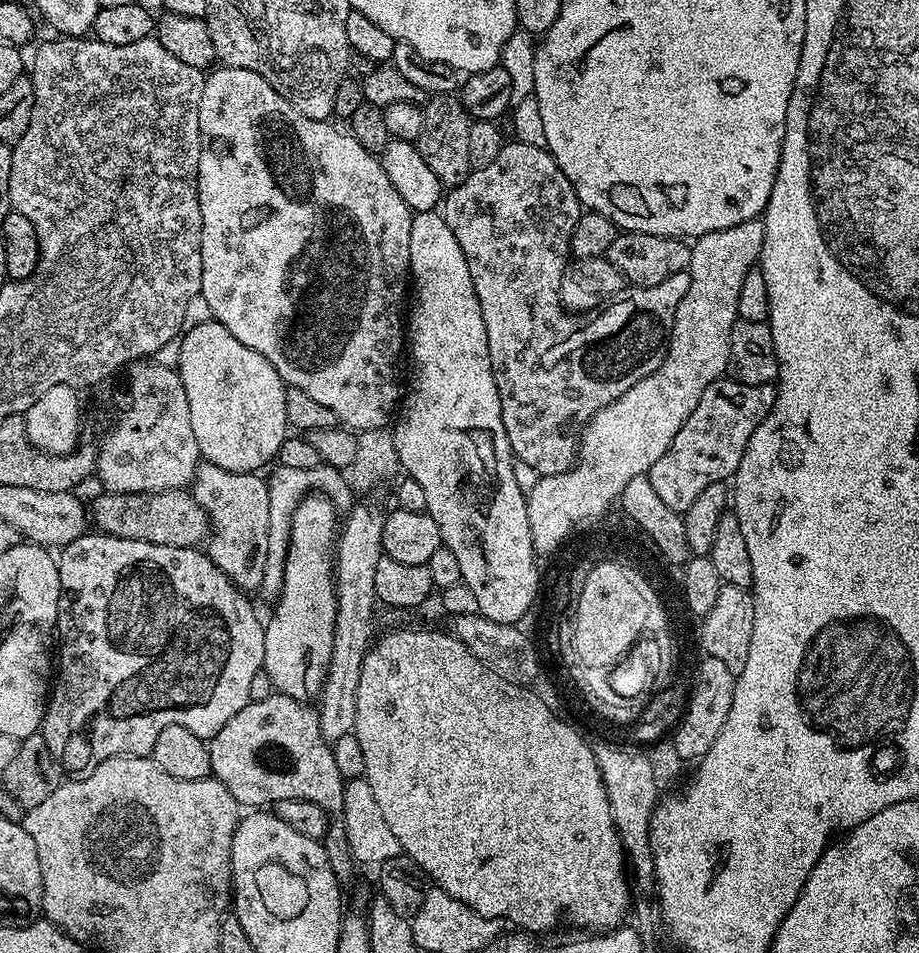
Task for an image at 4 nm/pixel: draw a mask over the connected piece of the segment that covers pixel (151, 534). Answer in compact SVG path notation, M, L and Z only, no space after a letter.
M183 488L138 494L106 490L90 504L90 516L93 525L97 525L97 529L105 535L130 538L138 542L154 542L158 546L195 548L203 545L210 535L206 510L198 506L191 491Z

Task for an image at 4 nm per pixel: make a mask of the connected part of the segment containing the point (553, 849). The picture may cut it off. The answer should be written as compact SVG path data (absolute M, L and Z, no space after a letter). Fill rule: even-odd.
M400 628L397 632L386 633L379 640L380 637L371 645L368 657L362 662L354 731L358 746L362 746L362 758L366 758L363 779L370 782L370 791L386 817L394 838L398 838L401 853L414 861L417 869L435 887L458 898L458 902L470 906L470 910L501 922L509 920L525 928L520 929L525 933L548 932L559 920L565 920L576 928L589 928L587 931L592 934L603 934L621 927L625 923L624 915L630 912L630 876L626 871L623 842L612 816L598 762L592 753L592 744L584 741L583 734L574 725L567 724L563 715L552 712L531 687L502 678L451 631Z

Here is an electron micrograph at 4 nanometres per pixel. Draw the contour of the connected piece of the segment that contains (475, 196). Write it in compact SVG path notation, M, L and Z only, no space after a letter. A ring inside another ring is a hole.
M519 142L505 143L504 147L498 150L498 158L494 158L494 162L490 162L490 166L472 169L466 182L451 189L442 200L444 221L446 226L450 226L450 230L454 230L454 238L458 238L458 246L462 246L462 254L466 254L466 266L470 266L474 294L478 294L478 306L482 310L482 322L486 322L486 342L490 346L490 366L494 374L494 382L498 386L498 398L502 406L502 426L506 426L506 438L512 447L513 457L526 462L531 469L537 471L539 477L562 474L566 469L572 467L578 459L578 437L582 426L588 423L588 419L610 402L622 398L622 394L626 394L626 390L630 390L630 386L642 382L642 378L654 374L654 370L658 370L658 366L662 366L664 355L668 353L668 340L672 336L674 314L678 310L678 302L682 302L682 298L686 298L686 290L690 290L688 273L679 272L670 274L670 278L666 278L666 282L658 282L658 286L625 287L620 295L613 296L607 304L599 310L593 311L587 318L566 310L560 303L560 287L564 271L570 263L572 235L581 211L582 205L570 178L566 178L566 174L562 174L562 170L548 153L547 147L526 146Z

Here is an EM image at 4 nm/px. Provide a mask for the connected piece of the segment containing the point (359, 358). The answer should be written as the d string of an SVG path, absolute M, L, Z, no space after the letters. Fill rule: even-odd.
M213 67L204 77L202 102L198 102L198 126L198 202L202 210L202 282L199 295L206 298L212 319L226 326L226 330L230 330L242 346L258 350L258 354L262 354L262 358L278 370L287 387L306 390L314 402L334 410L337 421L343 427L357 433L375 427L389 427L402 396L402 388L396 385L396 367L400 364L400 351L406 348L404 295L410 292L412 209L402 202L402 194L390 186L390 178L386 178L386 170L382 170L379 159L367 152L352 137L351 131L339 132L328 120L306 118L294 105L286 102L286 98L282 98L282 94L278 94L278 90L274 90L262 74L254 74L254 70Z

